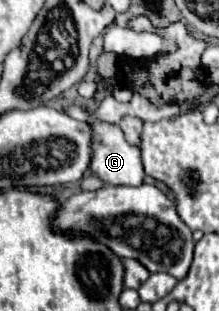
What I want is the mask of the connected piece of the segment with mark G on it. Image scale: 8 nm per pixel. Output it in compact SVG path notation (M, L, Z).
M88 120L88 126L92 130L92 160L90 160L90 172L94 178L102 180L104 184L124 184L124 186L138 186L144 182L146 174L140 160L140 148L126 142L122 136L122 130L116 124L102 122L102 120Z

